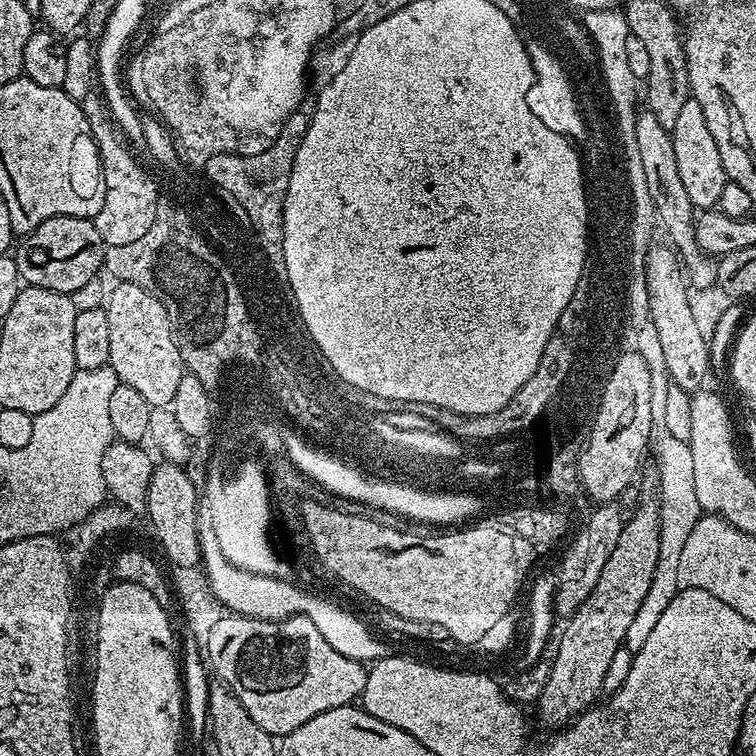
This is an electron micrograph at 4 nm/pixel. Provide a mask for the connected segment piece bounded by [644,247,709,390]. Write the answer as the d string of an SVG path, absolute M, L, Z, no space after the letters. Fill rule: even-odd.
M667 247L651 248L644 272L646 312L650 317L651 330L653 328L656 331L656 340L660 343L660 356L664 359L664 368L669 372L670 380L684 389L696 390L703 385L700 383L708 372L709 341L695 324L685 285L680 285L675 267L677 268L677 265L674 263L673 253Z

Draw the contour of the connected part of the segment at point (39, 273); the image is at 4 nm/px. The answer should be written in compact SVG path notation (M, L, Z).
M55 216L27 233L15 249L20 279L33 288L45 288L71 294L97 279L96 271L104 268L106 245L95 223L82 216Z

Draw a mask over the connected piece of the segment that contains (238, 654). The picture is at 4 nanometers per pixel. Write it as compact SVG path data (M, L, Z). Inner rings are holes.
M223 614L210 630L206 658L219 681L228 685L250 718L275 738L283 738L298 726L310 722L326 710L349 707L364 694L368 668L363 663L338 653L324 639L310 617L287 616L284 620L263 620L235 614Z

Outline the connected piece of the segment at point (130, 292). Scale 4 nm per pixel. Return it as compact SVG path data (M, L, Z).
M117 283L115 287L106 300L110 318L108 364L116 372L119 383L138 390L138 394L142 394L153 409L160 410L163 404L164 407L171 405L186 375L184 354L174 335L174 320L169 305L161 297L142 290L142 286Z

